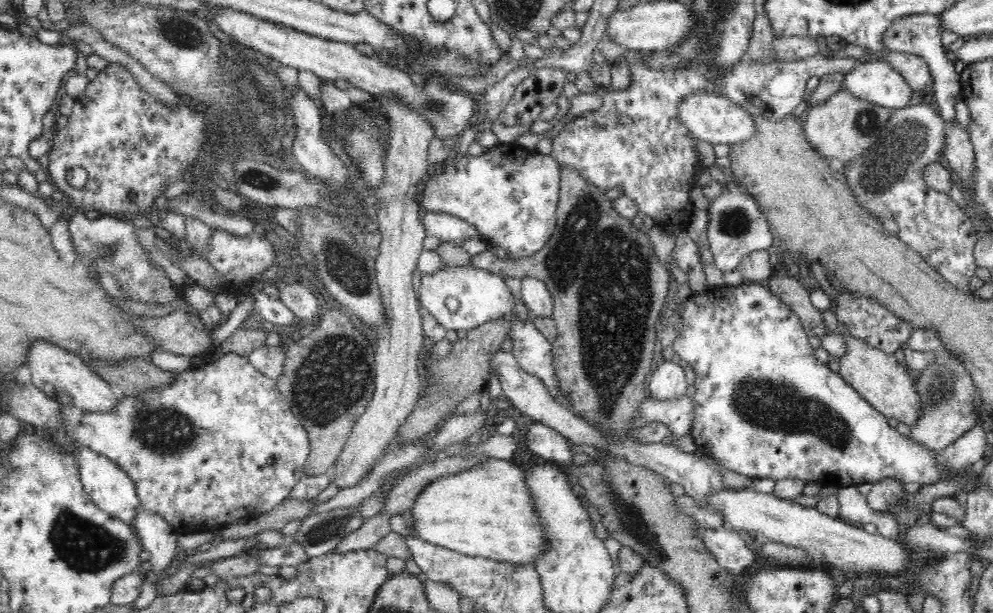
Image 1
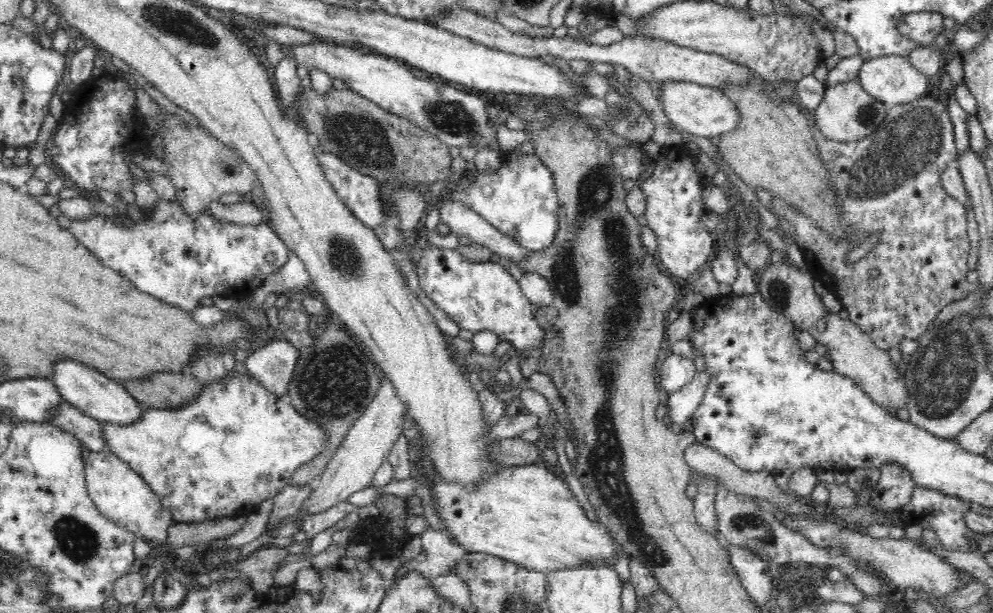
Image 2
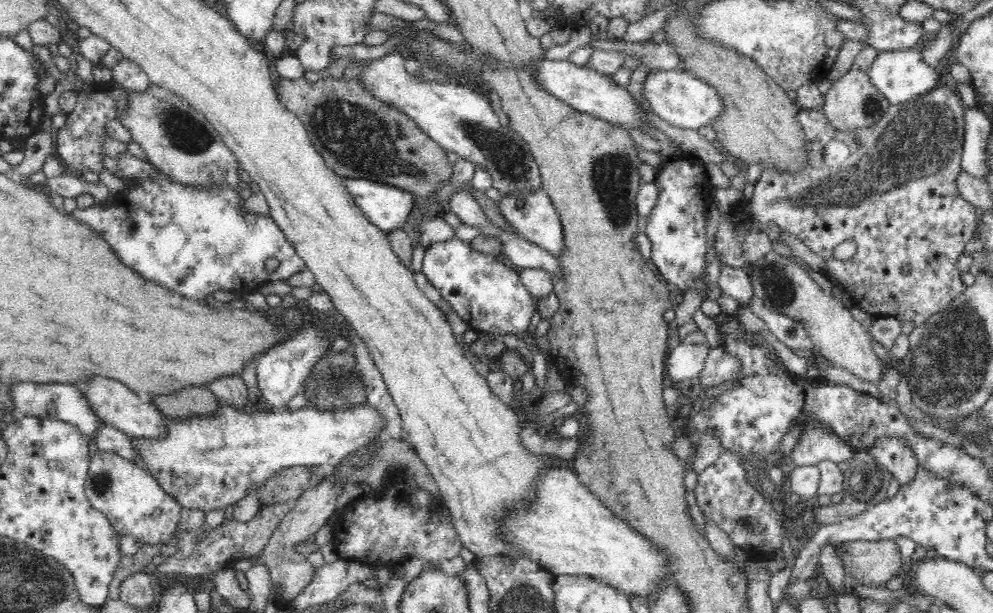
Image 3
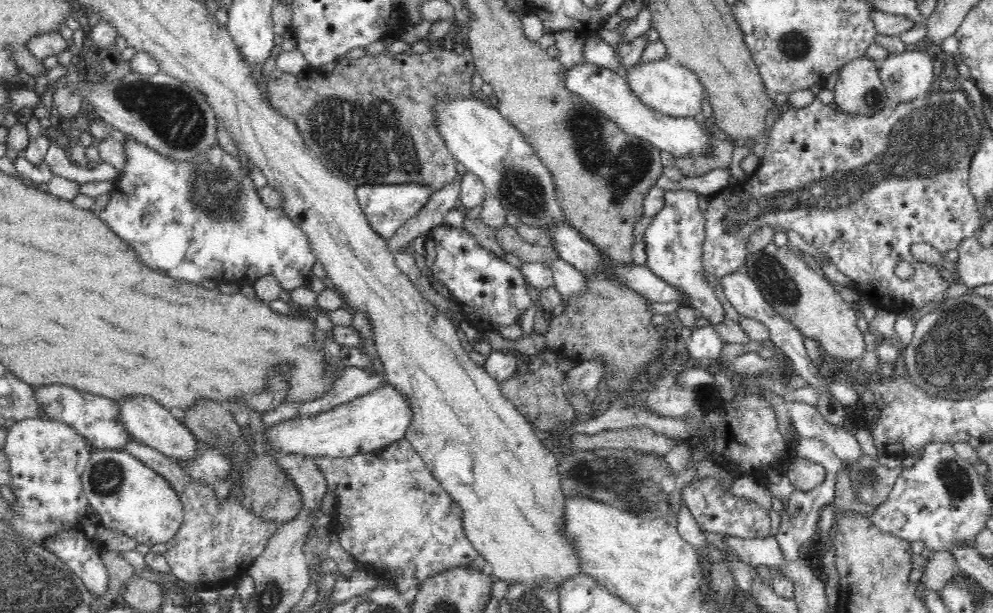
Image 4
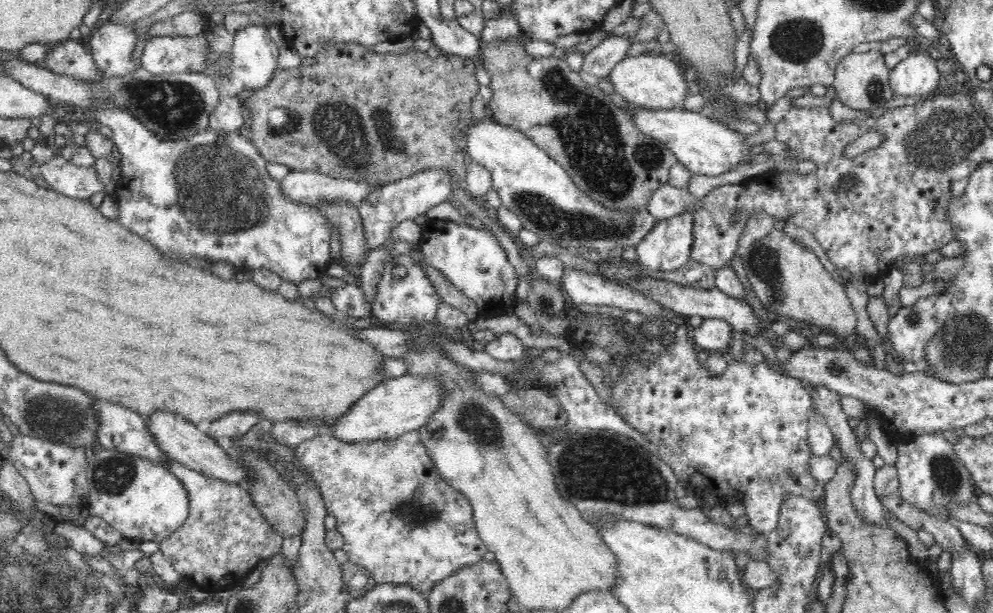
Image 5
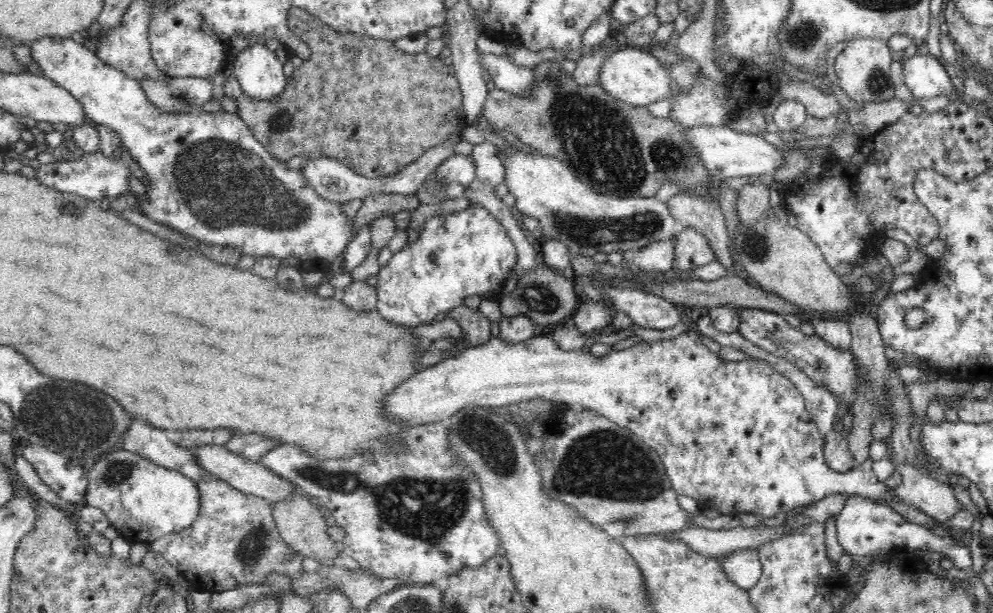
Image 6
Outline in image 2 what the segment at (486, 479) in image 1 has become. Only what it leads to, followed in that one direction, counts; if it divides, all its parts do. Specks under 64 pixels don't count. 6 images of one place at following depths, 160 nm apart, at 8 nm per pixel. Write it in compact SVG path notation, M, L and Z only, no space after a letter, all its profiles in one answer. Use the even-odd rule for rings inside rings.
M513 465L490 481L485 479L474 489L442 481L432 492L432 498L435 498L435 502L438 498L438 517L444 520L448 534L458 541L458 545L468 548L469 552L496 555L547 575L558 570L580 568L586 564L607 564L614 567L620 552L624 550L623 544L611 534L604 521L600 521L598 517L590 520L590 516L570 490L570 484L562 476L548 472L544 466Z

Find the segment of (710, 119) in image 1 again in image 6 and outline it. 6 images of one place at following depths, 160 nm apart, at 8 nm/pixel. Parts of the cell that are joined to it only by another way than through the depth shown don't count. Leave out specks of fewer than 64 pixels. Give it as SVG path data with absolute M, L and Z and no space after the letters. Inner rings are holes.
M620 47L612 52L597 74L597 82L606 94L622 102L646 107L650 103L664 100L670 93L670 73L664 64L648 52L647 48Z

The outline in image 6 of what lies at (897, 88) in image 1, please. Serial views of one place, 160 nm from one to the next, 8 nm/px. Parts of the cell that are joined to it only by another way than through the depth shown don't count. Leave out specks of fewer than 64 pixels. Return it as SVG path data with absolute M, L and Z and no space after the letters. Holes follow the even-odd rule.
M915 54L905 58L902 64L904 82L916 100L930 100L942 94L955 95L954 84L942 66L941 59L936 56Z

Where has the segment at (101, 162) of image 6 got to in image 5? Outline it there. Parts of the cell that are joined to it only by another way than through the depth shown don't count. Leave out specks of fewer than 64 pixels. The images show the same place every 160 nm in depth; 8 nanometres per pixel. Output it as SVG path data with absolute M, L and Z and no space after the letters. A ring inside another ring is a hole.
M61 154L39 166L39 172L52 190L70 198L88 199L94 194L107 194L108 187L94 166L76 166Z

